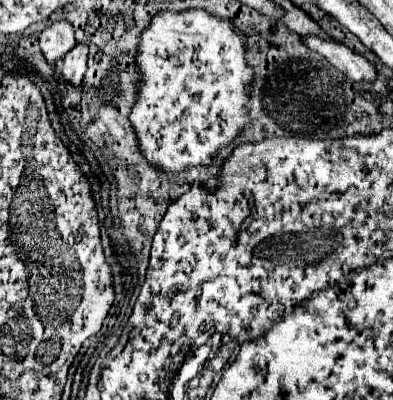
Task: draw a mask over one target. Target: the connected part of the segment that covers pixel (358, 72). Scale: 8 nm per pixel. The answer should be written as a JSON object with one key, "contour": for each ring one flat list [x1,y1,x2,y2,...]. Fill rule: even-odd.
{"contour":[[303,35,301,39,303,39,305,47,323,55,335,69,343,71,349,79,371,81,371,83,375,81,375,77,377,77,375,67,363,55,357,55,355,51,347,49,343,43,327,41,327,39,321,39,319,35]]}

